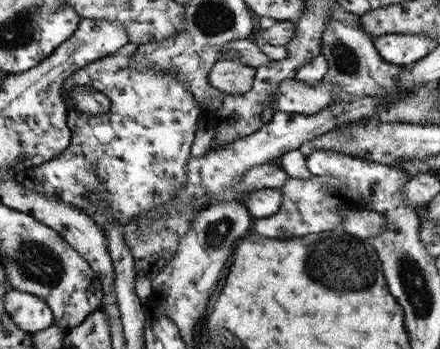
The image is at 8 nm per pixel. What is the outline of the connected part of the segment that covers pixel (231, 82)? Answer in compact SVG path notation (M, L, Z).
M219 60L210 71L210 83L225 95L247 94L253 89L255 69L236 61Z

